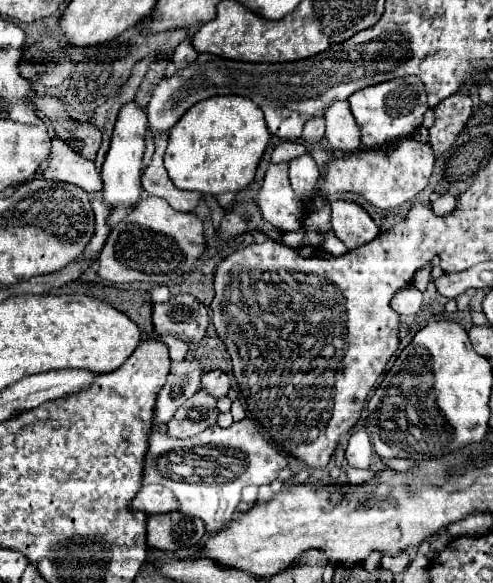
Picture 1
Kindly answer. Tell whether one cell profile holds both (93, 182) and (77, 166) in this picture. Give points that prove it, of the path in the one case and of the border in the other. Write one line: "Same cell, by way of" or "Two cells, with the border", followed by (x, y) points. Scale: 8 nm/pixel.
Same cell, by way of (83, 176)

